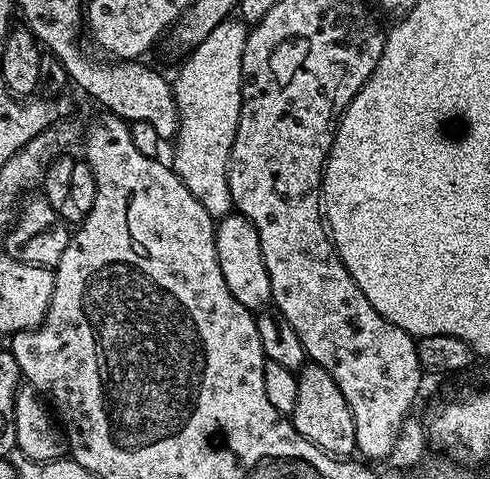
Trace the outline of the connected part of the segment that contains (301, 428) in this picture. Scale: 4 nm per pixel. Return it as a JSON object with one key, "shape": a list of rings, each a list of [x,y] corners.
{"shape":[[[306,363],[297,373],[297,382],[299,383],[299,399],[295,401],[295,411],[291,415],[297,433],[303,435],[303,439],[315,443],[315,447],[319,447],[324,453],[330,453],[332,457],[352,458],[357,447],[355,419],[335,379],[331,379],[331,375],[323,371],[323,367]]]}

